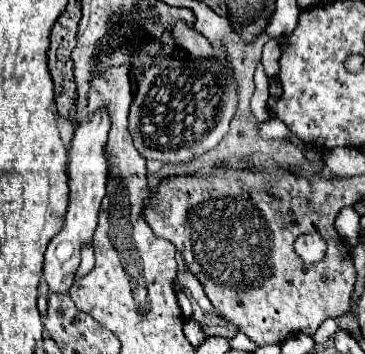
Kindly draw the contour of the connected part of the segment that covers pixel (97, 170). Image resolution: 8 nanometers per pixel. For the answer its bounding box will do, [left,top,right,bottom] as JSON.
[44,107,110,293]

